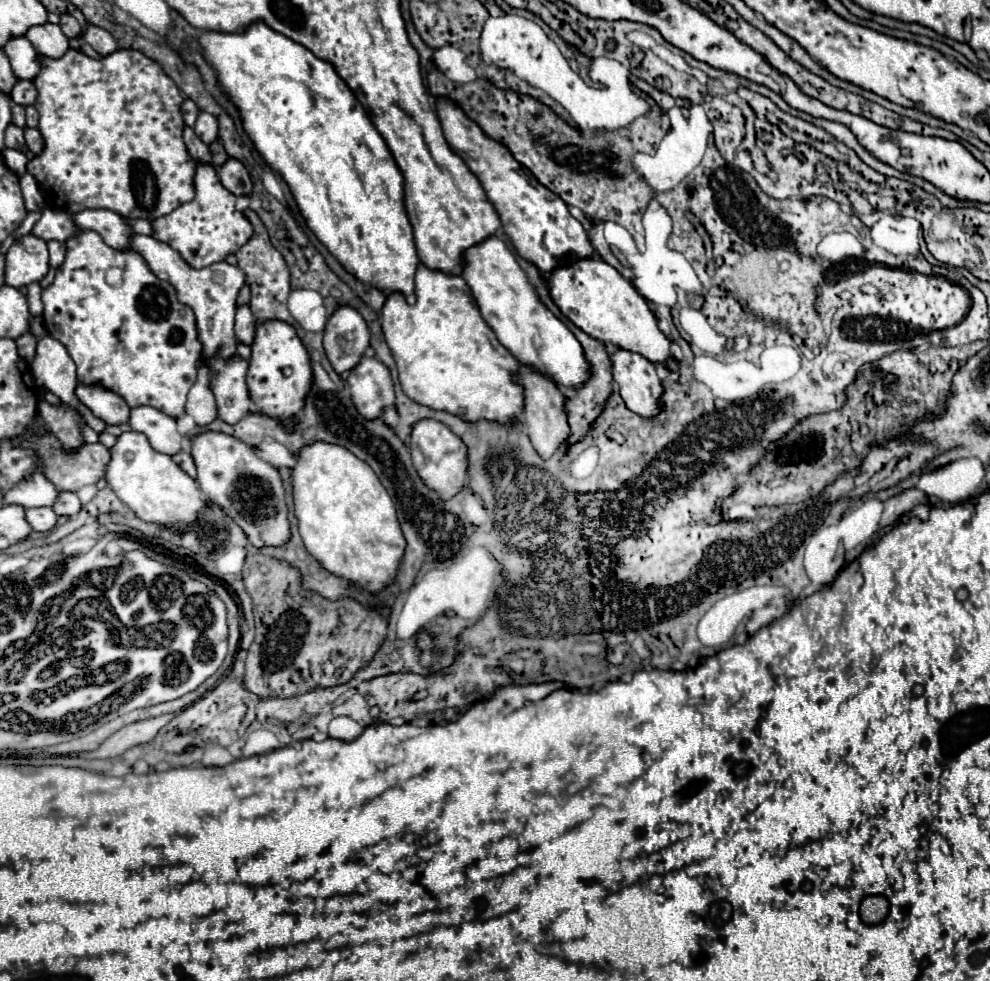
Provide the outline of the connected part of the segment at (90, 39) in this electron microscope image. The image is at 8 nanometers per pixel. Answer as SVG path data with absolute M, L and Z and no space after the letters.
M88 26L88 30L84 32L84 40L96 50L100 52L102 56L108 56L112 52L118 50L118 44L116 40L112 38L110 32L106 32L104 28L98 28L98 26Z

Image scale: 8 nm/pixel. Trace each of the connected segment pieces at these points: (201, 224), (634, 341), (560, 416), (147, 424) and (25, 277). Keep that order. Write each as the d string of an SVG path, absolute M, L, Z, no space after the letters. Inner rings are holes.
M198 164L194 188L196 196L192 202L182 204L170 214L152 222L152 236L180 252L180 256L192 268L206 268L214 262L224 260L228 254L234 254L242 244L246 244L252 236L252 226L246 220L246 216L234 208L236 196L232 196L232 192L228 192L220 184L220 180L216 180L216 170L212 166Z
M588 258L578 260L570 266L560 266L550 272L550 294L556 306L562 310L566 318L570 318L580 330L588 336L612 344L614 348L624 348L630 352L638 352L648 358L652 364L662 364L670 368L672 364L672 350L668 336L658 328L658 320L644 300L638 294L632 282L624 280L610 264L602 258Z
M520 366L518 382L524 386L524 396L526 396L524 398L524 424L526 424L528 436L532 440L532 446L538 452L538 456L542 460L548 460L570 438L566 398L562 394L562 390L550 378L536 374L526 366Z
M134 408L128 424L132 426L132 430L142 432L150 440L152 448L156 448L158 452L174 456L182 450L182 434L176 428L176 420L160 412L158 408Z
M20 236L6 252L6 284L12 288L40 282L48 272L48 248L38 236Z

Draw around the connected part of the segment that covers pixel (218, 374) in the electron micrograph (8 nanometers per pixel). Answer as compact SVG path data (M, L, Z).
M232 356L228 360L214 358L210 360L210 366L214 370L212 392L216 396L220 420L226 424L236 424L248 412L254 412L254 402L250 400L246 386L248 362Z

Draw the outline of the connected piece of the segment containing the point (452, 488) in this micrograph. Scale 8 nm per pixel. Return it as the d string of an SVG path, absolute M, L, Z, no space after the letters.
M420 420L412 428L410 440L412 464L418 476L424 480L426 488L438 492L440 500L450 500L456 496L468 482L468 448L460 436L450 432L442 422L436 420Z

